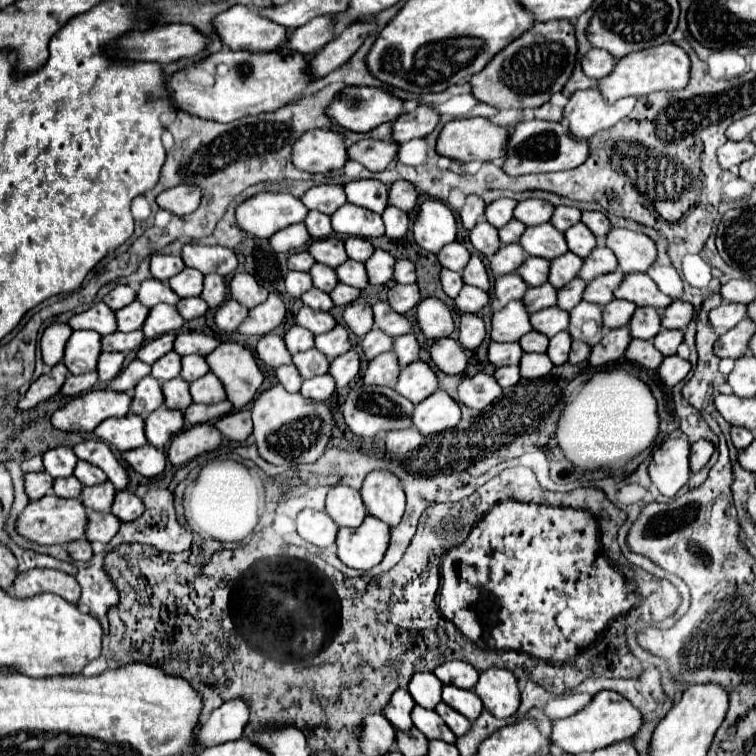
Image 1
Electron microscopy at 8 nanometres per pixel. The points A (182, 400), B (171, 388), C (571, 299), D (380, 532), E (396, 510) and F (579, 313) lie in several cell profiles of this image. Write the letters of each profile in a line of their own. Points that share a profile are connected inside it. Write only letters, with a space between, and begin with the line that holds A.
A B
C
D
E
F

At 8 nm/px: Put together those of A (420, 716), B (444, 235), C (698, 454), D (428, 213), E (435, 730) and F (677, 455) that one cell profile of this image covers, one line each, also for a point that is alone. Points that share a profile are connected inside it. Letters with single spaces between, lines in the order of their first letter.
A E
B D
C
F

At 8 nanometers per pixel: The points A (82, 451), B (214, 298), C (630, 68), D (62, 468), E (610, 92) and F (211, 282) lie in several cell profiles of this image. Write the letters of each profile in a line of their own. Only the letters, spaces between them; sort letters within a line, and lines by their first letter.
A
B F
C E
D

